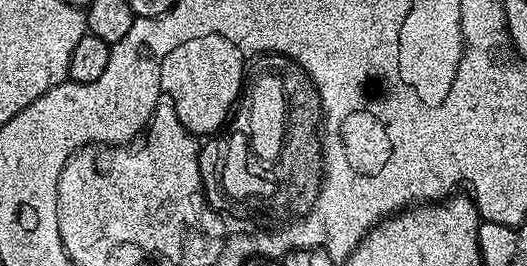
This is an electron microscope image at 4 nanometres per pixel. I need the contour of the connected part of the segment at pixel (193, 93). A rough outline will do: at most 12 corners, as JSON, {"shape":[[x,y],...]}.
{"shape":[[221,35],[161,57],[161,91],[195,136],[227,123],[246,54]]}

